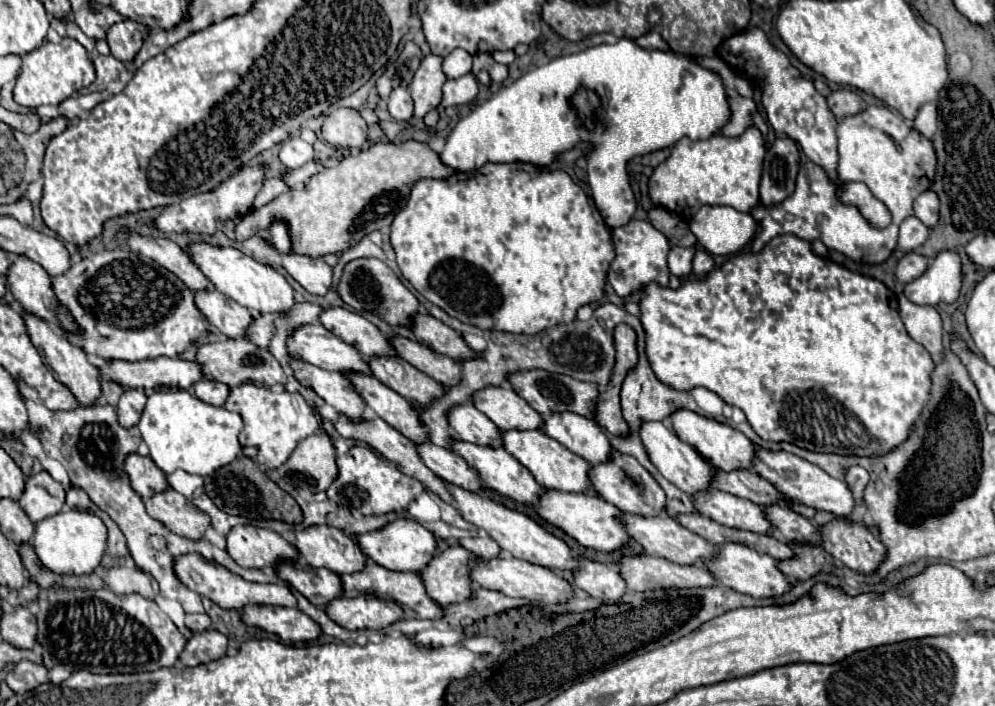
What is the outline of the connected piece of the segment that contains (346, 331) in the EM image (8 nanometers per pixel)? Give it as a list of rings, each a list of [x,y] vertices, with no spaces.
[[[324,307],[322,317],[318,317],[320,323],[334,333],[338,339],[346,341],[348,345],[356,347],[362,357],[374,357],[374,355],[394,355],[394,349],[390,349],[390,343],[386,335],[378,331],[376,325],[372,325],[362,315],[344,309],[344,307]]]

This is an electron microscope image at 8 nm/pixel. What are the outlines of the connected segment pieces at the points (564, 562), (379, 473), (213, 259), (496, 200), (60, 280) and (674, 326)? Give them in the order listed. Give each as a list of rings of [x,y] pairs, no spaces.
[[[446,483],[446,489],[450,491],[452,501],[458,507],[460,515],[468,523],[476,525],[478,529],[484,529],[500,545],[500,549],[504,553],[510,553],[512,557],[518,557],[518,559],[524,559],[524,561],[530,561],[530,563],[536,563],[536,565],[542,565],[542,567],[558,567],[558,569],[564,569],[564,571],[576,569],[578,561],[572,555],[570,547],[562,539],[558,539],[552,533],[548,533],[546,529],[542,529],[538,523],[534,523],[524,513],[512,511],[512,509],[508,509],[508,507],[488,499],[488,497],[482,497],[480,493],[462,489],[462,487],[452,485],[452,483]]]
[[[352,447],[346,455],[338,457],[338,479],[330,485],[328,499],[338,505],[348,505],[350,509],[358,509],[364,515],[384,515],[390,511],[406,511],[406,507],[424,491],[424,485],[398,471],[392,463],[376,455],[370,447]]]
[[[188,243],[184,251],[196,263],[196,267],[204,273],[204,277],[226,297],[232,301],[256,309],[260,313],[286,313],[294,305],[294,291],[286,283],[286,279],[268,265],[254,261],[252,257],[244,255],[236,247],[220,247],[210,243]]]
[[[486,163],[480,169],[474,171],[458,171],[446,179],[422,179],[412,187],[408,205],[396,213],[392,221],[392,233],[390,243],[396,253],[396,263],[402,271],[402,275],[414,285],[414,289],[424,295],[428,301],[444,309],[448,315],[460,319],[462,323],[476,325],[480,329],[498,329],[498,331],[510,331],[510,333],[526,333],[534,335],[542,329],[554,327],[554,325],[566,325],[576,319],[576,313],[582,305],[588,305],[592,301],[602,299],[606,273],[610,267],[610,261],[614,259],[614,247],[608,229],[604,227],[604,221],[598,213],[598,209],[588,201],[584,191],[564,173],[564,171],[550,171],[546,167],[536,167],[530,163]]]
[[[116,249],[86,257],[76,263],[68,273],[54,277],[52,291],[58,299],[58,305],[64,307],[78,325],[76,331],[62,329],[62,335],[82,351],[104,359],[144,361],[156,357],[178,357],[190,343],[194,343],[200,335],[208,333],[208,321],[196,309],[192,301],[192,291],[174,273],[162,269],[152,259],[132,251]]]
[[[794,235],[774,237],[774,241],[766,243],[760,253],[738,253],[722,263],[720,269],[712,269],[706,277],[688,277],[680,283],[678,289],[662,287],[658,283],[648,283],[642,287],[642,297],[638,301],[640,307],[640,323],[646,331],[646,357],[656,373],[656,377],[678,389],[688,391],[692,387],[706,387],[720,395],[728,405],[740,407],[746,413],[748,423],[752,429],[766,441],[788,441],[798,447],[818,451],[818,453],[836,453],[836,455],[866,455],[876,457],[888,453],[900,445],[906,437],[910,427],[920,415],[920,409],[930,397],[930,373],[934,369],[930,353],[908,337],[900,315],[896,297],[886,289],[884,283],[852,273],[850,269],[836,265],[834,261],[820,257],[812,251],[810,241],[802,241]]]

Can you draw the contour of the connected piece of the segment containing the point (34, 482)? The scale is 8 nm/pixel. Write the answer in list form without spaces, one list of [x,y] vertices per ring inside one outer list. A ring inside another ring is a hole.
[[[40,471],[26,479],[26,487],[18,505],[26,511],[32,523],[38,523],[50,515],[56,515],[64,507],[66,491],[62,483],[52,479],[48,471]]]

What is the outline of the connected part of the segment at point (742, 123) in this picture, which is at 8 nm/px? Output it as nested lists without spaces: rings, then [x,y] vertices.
[[[728,89],[726,91],[726,97],[730,101],[730,121],[720,129],[724,135],[728,137],[738,137],[744,133],[746,127],[752,125],[752,119],[750,119],[750,113],[756,111],[756,103],[752,99],[746,99],[746,97],[740,97],[736,91]]]

